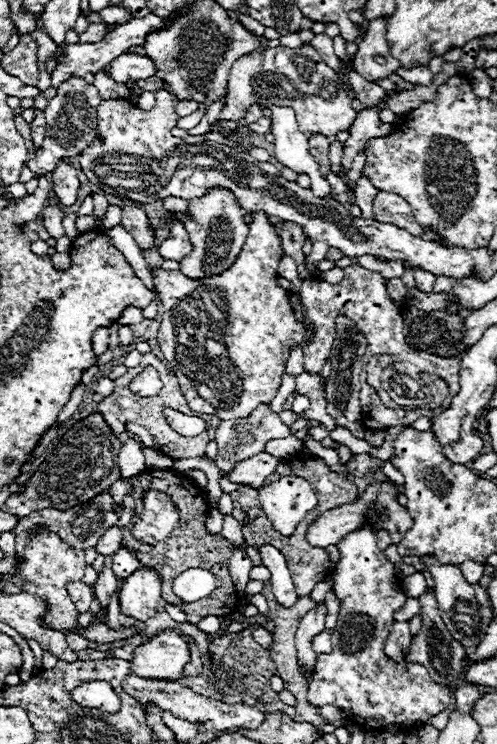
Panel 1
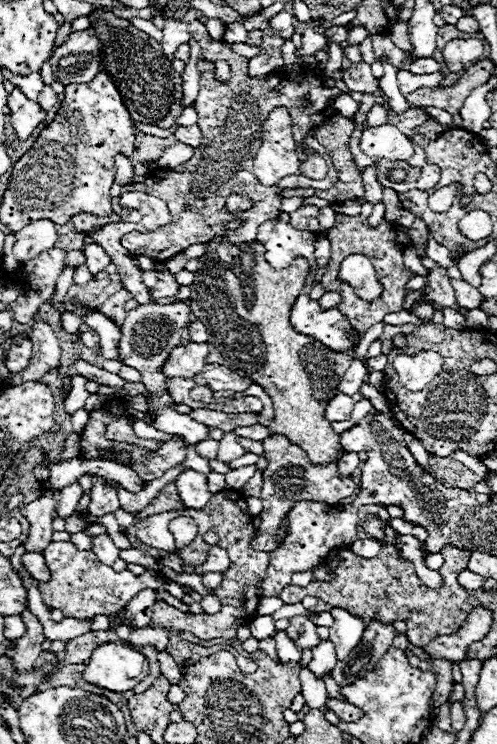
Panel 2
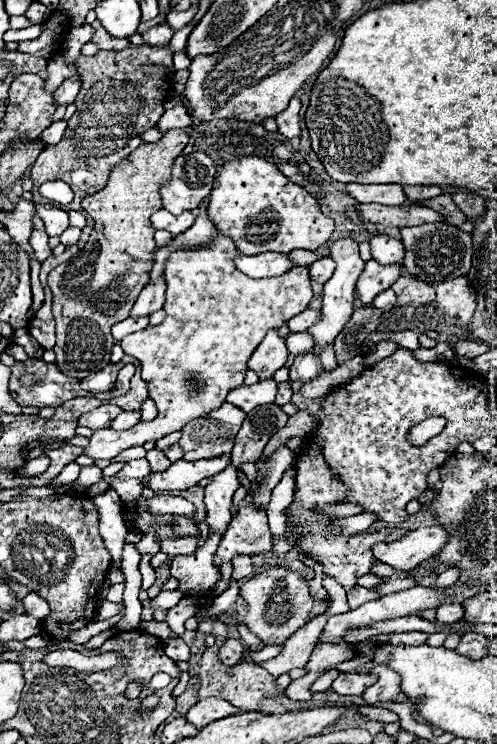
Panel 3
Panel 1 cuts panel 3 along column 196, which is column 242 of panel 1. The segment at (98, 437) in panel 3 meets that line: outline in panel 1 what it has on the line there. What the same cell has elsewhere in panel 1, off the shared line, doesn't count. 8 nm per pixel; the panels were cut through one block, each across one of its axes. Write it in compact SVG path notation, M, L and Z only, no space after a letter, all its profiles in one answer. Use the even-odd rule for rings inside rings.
M252 212L250 234L248 234L248 238L244 242L244 248L240 250L240 254L238 254L236 262L232 264L232 268L228 268L226 272L222 272L218 276L206 276L206 278L196 278L194 280L194 278L184 276L180 270L162 270L162 268L154 270L154 284L156 284L156 290L160 294L160 302L162 302L162 308L164 308L162 324L160 324L160 330L158 330L158 344L160 344L160 350L162 350L164 358L170 362L170 370L178 378L180 390L184 392L190 410L216 414L222 420L236 420L236 418L248 416L248 412L252 412L252 408L256 408L256 404L270 402L276 396L276 392L280 388L282 374L284 374L284 366L286 366L286 360L288 360L288 354L290 354L290 346L302 344L304 332L306 332L306 326L294 318L294 312L292 312L290 302L288 302L288 290L284 290L284 288L280 288L276 284L276 280L278 280L278 262L280 262L282 256L284 256L284 250L282 250L280 236L276 234L274 224L268 220L268 214L266 212Z

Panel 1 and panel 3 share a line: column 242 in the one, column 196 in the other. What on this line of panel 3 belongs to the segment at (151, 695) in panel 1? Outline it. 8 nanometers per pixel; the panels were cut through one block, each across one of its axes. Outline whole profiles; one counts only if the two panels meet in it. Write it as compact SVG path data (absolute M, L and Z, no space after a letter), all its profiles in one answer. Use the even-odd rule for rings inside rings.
M204 698L188 710L186 718L192 726L204 728L204 724L210 724L212 720L220 720L220 716L234 716L236 712L240 710L222 698Z

